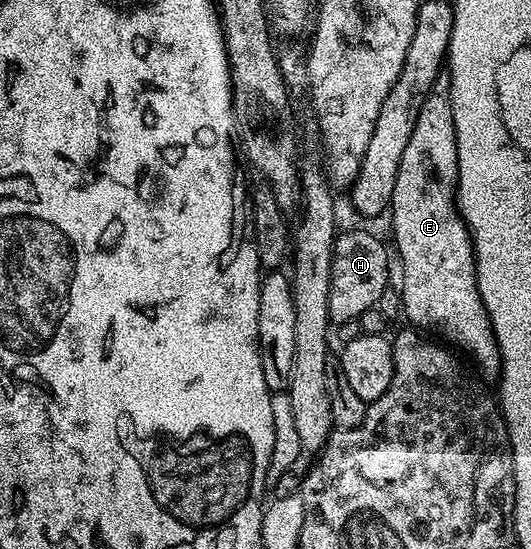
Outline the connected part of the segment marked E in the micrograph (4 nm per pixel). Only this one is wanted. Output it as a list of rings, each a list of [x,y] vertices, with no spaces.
[[[444,91],[430,92],[422,108],[419,109],[419,118],[415,118],[415,130],[411,130],[411,138],[403,150],[403,162],[399,162],[399,174],[395,178],[392,212],[393,240],[397,243],[395,256],[396,259],[397,256],[401,259],[401,304],[405,307],[406,318],[410,320],[406,321],[414,329],[424,330],[426,333],[438,332],[442,336],[438,337],[446,345],[454,349],[462,348],[463,351],[473,355],[478,368],[476,371],[482,377],[496,377],[501,371],[501,352],[497,349],[497,339],[479,294],[477,258],[473,255],[473,237],[469,235],[469,227],[461,219],[461,213],[457,210],[455,118],[453,104]]]

